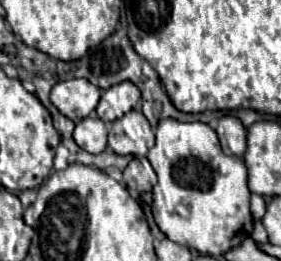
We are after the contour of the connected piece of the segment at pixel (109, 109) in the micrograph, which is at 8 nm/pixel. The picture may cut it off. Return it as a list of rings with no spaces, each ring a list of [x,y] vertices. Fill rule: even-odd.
[[[118,83],[106,91],[102,91],[100,103],[96,107],[96,115],[110,125],[114,119],[120,119],[128,111],[132,111],[140,101],[140,91],[134,83]]]

